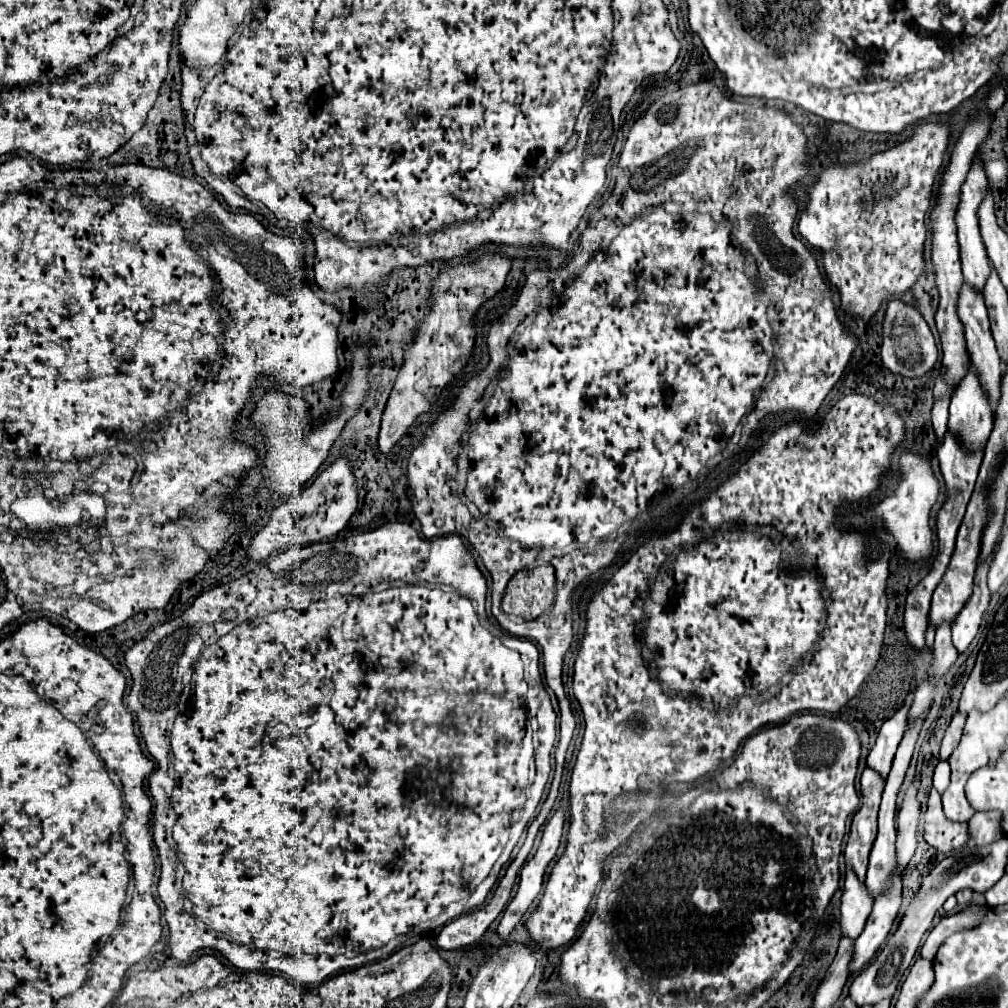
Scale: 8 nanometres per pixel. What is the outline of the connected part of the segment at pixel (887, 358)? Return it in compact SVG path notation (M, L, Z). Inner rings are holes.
M902 299L888 301L886 315L882 321L882 363L890 371L900 373L904 377L920 377L934 367L936 359L938 359L936 343L920 311L914 305L904 303Z

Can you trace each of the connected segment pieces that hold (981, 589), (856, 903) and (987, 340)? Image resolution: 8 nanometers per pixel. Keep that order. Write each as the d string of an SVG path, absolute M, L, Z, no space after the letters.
M986 563L986 567L976 569L974 593L970 597L970 603L966 603L966 607L958 613L958 619L952 623L952 643L958 649L958 653L964 653L972 643L974 635L978 633L982 615L990 603L990 589L986 585L988 565L990 563Z
M850 869L846 873L846 885L844 885L840 911L842 911L842 917L840 917L842 937L848 937L850 941L858 939L872 911L872 899L866 887L854 879L854 873Z
M966 281L962 283L960 291L958 291L958 319L964 325L964 335L966 335L966 345L970 347L970 357L974 359L974 363L978 363L978 371L982 371L982 383L986 383L986 391L990 391L990 401L998 403L998 383L1002 377L1002 359L996 351L992 333L990 333L990 323L988 323L988 313L986 313L986 305L982 299L982 293L968 285Z

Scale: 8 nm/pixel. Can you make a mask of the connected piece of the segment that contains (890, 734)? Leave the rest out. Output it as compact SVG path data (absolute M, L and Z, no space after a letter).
M914 691L906 697L904 705L896 711L896 715L892 719L884 721L884 725L882 725L882 729L878 733L878 739L876 739L870 755L868 755L868 767L874 769L884 779L890 773L890 765L892 765L894 753L896 753L900 741L902 741L904 725L906 725L906 707L910 707L912 695L914 695Z

